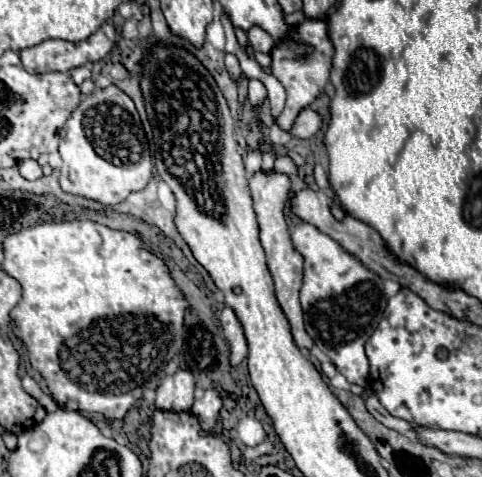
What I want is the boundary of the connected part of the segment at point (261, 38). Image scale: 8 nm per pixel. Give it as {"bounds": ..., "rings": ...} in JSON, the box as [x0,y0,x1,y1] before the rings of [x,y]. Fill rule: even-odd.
{"bounds":[247,27,275,53],"rings":[[[251,27],[251,29],[247,31],[247,35],[249,35],[249,41],[251,41],[251,45],[255,47],[255,51],[269,53],[269,51],[273,49],[273,45],[275,45],[273,37],[271,37],[267,31],[263,31],[261,27]]]}

